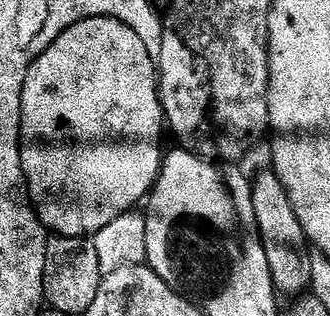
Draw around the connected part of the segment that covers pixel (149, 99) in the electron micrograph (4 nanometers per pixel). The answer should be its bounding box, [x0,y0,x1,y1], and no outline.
[23,19,167,239]

